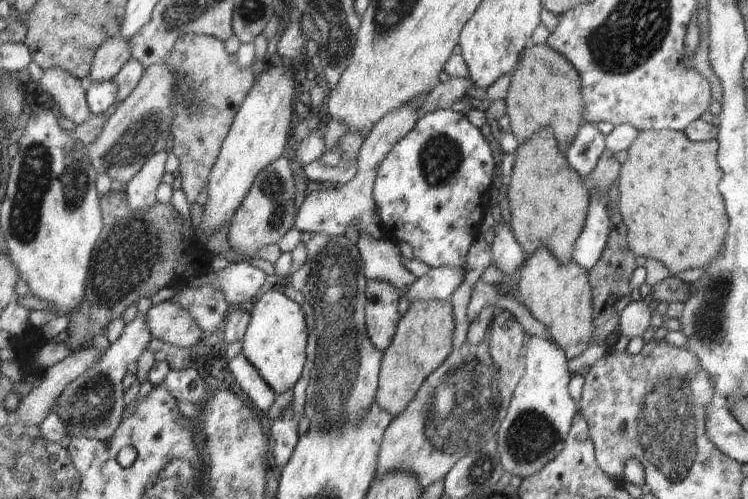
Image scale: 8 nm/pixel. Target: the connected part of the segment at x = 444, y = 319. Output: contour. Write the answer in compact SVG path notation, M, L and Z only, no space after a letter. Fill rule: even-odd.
M442 300L417 301L410 303L406 315L401 316L397 330L392 340L392 345L383 353L381 370L379 373L379 384L375 395L375 402L381 410L388 412L393 418L404 413L408 404L415 398L415 395L428 376L437 370L448 356L453 352L453 335L455 332L455 315L450 303Z

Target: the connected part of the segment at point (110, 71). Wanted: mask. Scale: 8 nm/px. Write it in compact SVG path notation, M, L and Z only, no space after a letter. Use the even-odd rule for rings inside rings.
M118 34L100 46L95 53L90 71L90 83L112 81L130 60L130 48L124 38Z

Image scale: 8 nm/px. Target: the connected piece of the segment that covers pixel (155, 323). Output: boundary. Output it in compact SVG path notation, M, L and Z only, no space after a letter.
M169 300L152 306L145 315L150 337L163 340L166 348L190 349L203 337L200 328L191 317Z

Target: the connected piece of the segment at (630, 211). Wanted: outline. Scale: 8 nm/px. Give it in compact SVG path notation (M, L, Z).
M667 129L638 132L638 137L627 149L628 158L626 158L624 164L621 164L619 180L617 182L617 188L619 189L619 212L627 229L626 236L628 247L636 257L643 256L646 259L653 259L662 262L662 264L668 268L671 275L674 276L678 276L679 272L687 269L704 268L717 257L717 254L723 247L725 233L729 226L729 219L725 212L725 203L717 188L723 176L720 166L717 164L718 148L719 145L717 140L695 142L689 140L688 136L686 136L683 131L672 131Z

